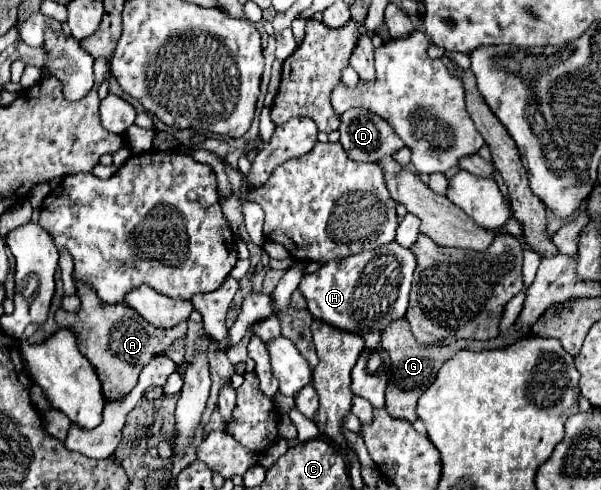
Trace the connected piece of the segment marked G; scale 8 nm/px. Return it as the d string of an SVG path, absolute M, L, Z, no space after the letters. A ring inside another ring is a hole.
M405 318L393 320L391 324L387 324L387 328L383 328L383 340L381 340L381 346L391 356L391 374L389 374L389 384L385 388L387 410L395 418L415 422L417 420L415 404L419 400L419 394L423 394L423 388L427 388L427 384L433 382L441 364L445 364L457 350L471 348L471 344L473 344L471 340L457 340L451 344L445 344L445 342L441 342L441 344L419 344L415 340L415 336L411 334L411 328L409 328Z

